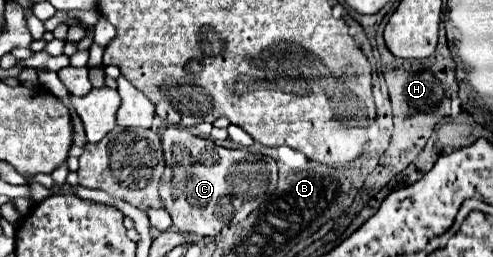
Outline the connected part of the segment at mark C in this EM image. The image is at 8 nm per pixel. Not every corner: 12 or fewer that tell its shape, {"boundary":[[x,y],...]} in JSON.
{"boundary":[[163,131],[159,197],[217,235],[277,189],[273,157]]}

